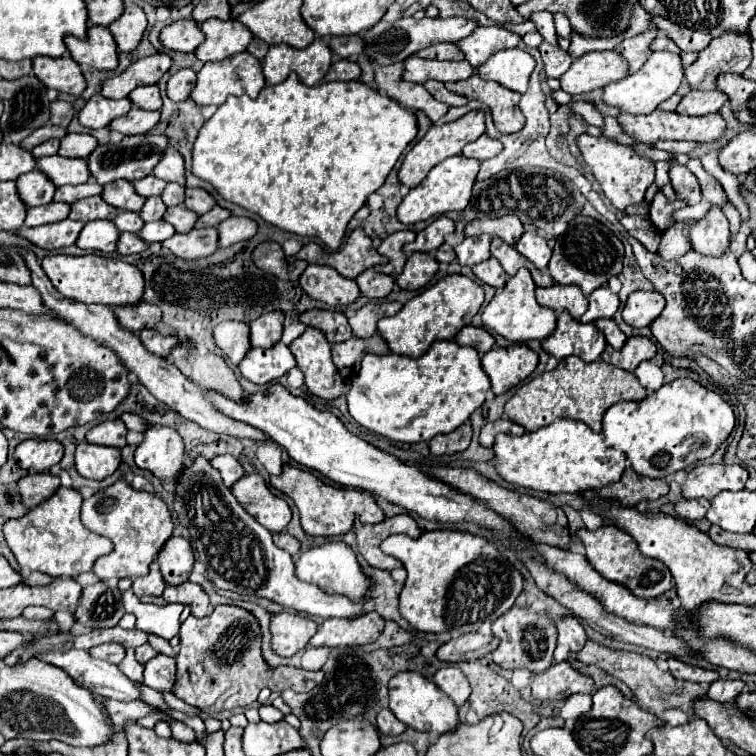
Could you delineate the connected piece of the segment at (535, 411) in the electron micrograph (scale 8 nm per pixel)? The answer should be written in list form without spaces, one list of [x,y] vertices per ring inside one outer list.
[[[567,356],[557,364],[555,370],[543,372],[523,384],[505,404],[505,416],[529,432],[539,430],[557,418],[581,420],[593,432],[601,432],[601,420],[609,406],[621,400],[641,400],[645,394],[645,388],[631,372],[613,368],[601,360],[587,364],[577,356]]]

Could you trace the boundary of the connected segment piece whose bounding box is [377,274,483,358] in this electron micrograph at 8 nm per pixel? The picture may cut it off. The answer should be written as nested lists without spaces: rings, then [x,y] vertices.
[[[449,274],[411,298],[395,316],[383,318],[377,330],[389,344],[389,350],[409,358],[419,358],[435,340],[453,340],[457,332],[471,324],[471,318],[483,304],[483,286],[463,274]]]

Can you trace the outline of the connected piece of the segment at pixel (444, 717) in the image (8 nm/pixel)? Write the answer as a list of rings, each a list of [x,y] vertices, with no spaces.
[[[401,672],[389,680],[389,708],[401,722],[419,732],[435,730],[439,734],[445,734],[449,730],[455,730],[459,724],[457,706],[449,700],[449,696],[441,692],[437,684],[417,672]]]

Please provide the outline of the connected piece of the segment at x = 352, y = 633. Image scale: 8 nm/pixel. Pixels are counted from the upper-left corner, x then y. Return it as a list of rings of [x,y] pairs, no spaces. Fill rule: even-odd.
[[[369,612],[363,616],[357,616],[353,620],[341,620],[341,618],[329,618],[323,620],[317,634],[309,640],[311,646],[361,646],[375,642],[385,628],[383,616],[377,612]]]

